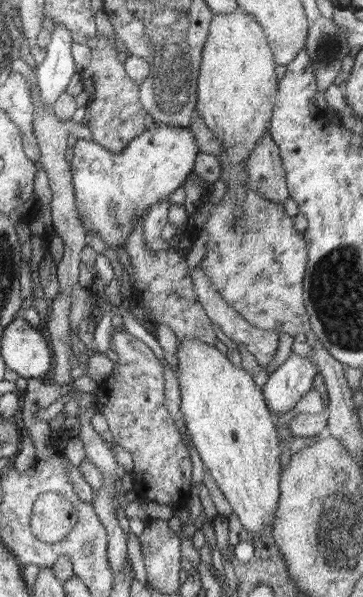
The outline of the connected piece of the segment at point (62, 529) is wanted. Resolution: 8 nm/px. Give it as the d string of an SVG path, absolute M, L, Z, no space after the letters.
M56 491L40 493L31 508L31 532L39 540L55 544L76 526L77 513L71 501Z

